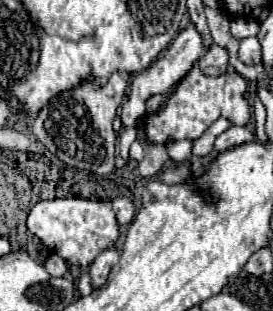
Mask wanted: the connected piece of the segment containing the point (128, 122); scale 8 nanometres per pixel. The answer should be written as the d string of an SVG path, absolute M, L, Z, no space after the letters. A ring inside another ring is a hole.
M188 24L188 28L182 30L178 34L178 38L170 44L170 48L166 50L166 56L162 56L156 62L152 62L152 66L148 66L144 72L138 72L138 74L132 76L132 84L130 84L130 90L128 90L128 100L122 104L122 110L120 110L122 124L126 128L136 128L138 122L140 122L140 118L144 116L144 104L146 104L146 100L150 96L154 96L154 94L168 92L172 84L176 84L180 78L184 78L184 74L202 56L202 52L204 52L204 44L202 44L200 34L194 28L194 24Z

